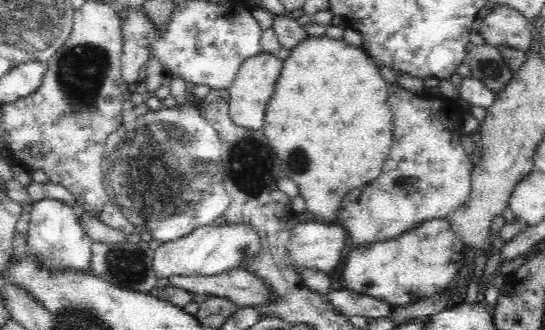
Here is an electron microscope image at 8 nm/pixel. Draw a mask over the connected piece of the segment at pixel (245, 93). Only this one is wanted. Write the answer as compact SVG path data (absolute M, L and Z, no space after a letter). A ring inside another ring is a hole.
M260 53L257 56L247 58L240 66L236 79L227 89L230 95L229 114L236 126L256 131L263 130L262 125L267 105L273 96L283 64L283 60L279 60L276 55Z

